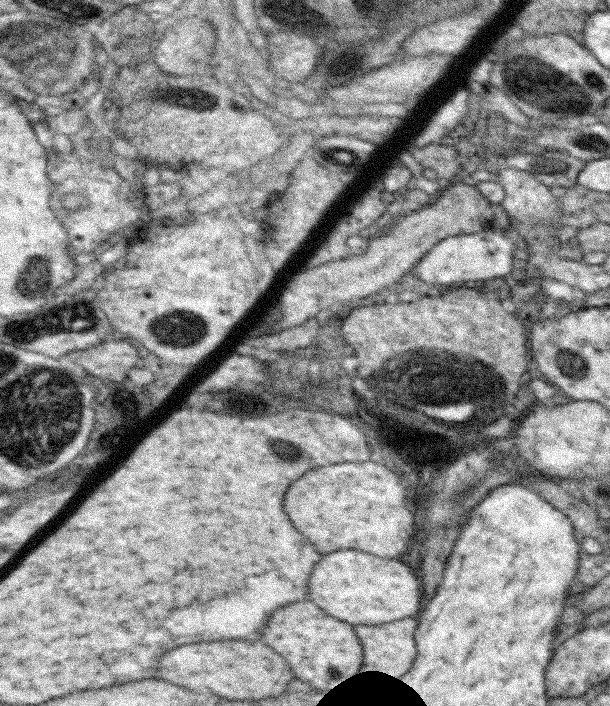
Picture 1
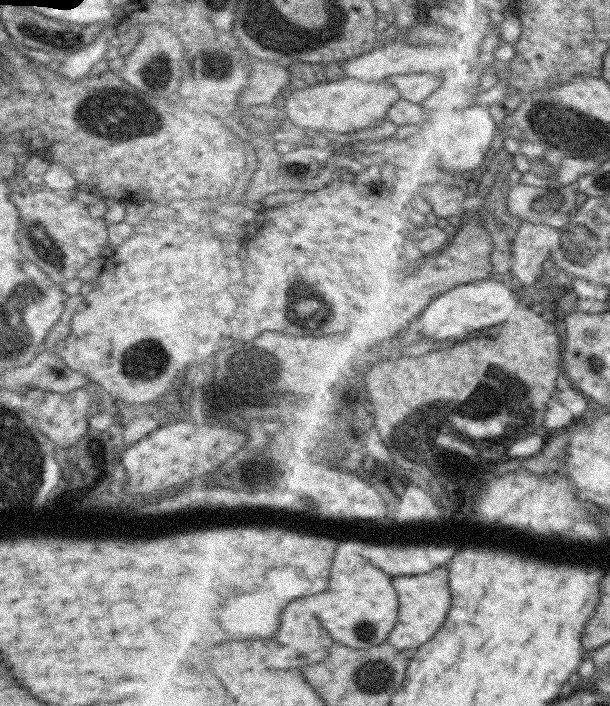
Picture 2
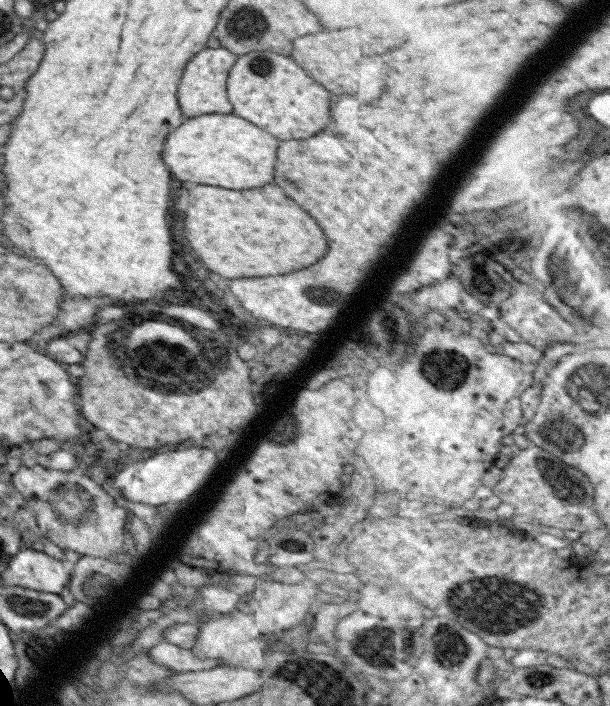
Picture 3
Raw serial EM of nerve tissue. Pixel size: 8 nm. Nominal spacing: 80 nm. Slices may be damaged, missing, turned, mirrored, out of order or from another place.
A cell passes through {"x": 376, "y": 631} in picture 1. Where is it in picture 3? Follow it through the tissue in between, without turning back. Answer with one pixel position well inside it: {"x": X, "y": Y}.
{"x": 202, "y": 88}

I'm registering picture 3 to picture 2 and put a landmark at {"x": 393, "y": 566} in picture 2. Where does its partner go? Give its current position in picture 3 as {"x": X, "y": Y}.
{"x": 242, "y": 122}

